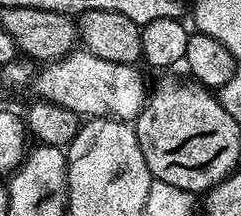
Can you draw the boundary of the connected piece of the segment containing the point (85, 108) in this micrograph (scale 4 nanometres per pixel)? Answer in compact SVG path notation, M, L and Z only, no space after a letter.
M77 49L64 59L48 62L42 68L42 98L61 105L80 117L114 117L124 121L134 120L143 110L145 87L139 76L139 67L129 63L105 61L89 50Z

